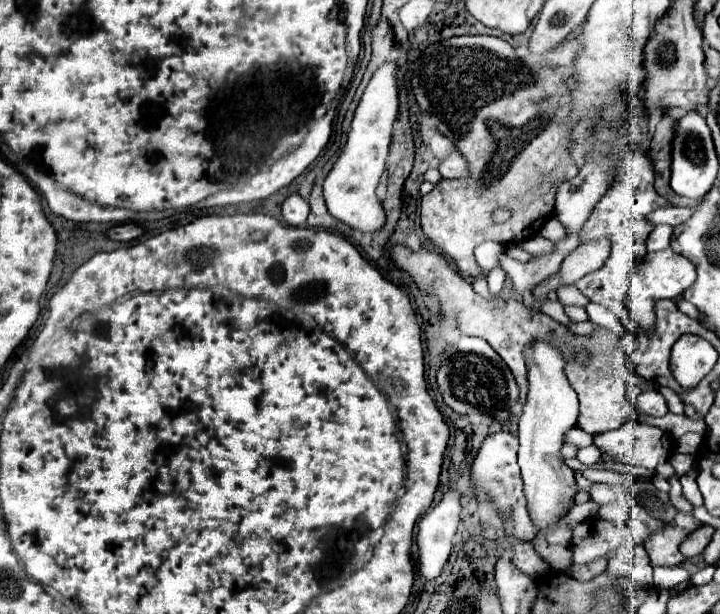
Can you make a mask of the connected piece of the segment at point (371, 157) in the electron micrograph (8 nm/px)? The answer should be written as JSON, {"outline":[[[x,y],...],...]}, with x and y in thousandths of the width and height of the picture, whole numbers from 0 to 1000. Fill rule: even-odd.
{"outline":[[[539,99],[528,106],[525,116],[517,122],[494,174],[483,217],[483,233],[450,295],[450,324],[456,344],[483,370],[503,379],[528,376],[536,363],[536,347],[522,318],[522,308],[533,282],[533,262],[542,239],[544,204],[553,191],[553,171],[553,106],[547,99]]]}

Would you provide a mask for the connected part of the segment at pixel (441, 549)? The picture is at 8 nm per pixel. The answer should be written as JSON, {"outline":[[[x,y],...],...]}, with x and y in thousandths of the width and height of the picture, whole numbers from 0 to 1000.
{"outline":[[[622,796],[614,816],[581,852],[581,891],[583,891],[583,933],[592,943],[606,943],[614,933],[617,917],[628,897],[628,875],[639,852],[639,803],[633,796]]]}

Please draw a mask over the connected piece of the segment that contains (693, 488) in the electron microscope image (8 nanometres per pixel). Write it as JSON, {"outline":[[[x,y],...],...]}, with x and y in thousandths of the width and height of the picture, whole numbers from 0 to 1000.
{"outline":[[[960,765],[944,779],[947,803],[954,816],[963,824],[974,824],[976,809],[967,787],[967,767]]]}

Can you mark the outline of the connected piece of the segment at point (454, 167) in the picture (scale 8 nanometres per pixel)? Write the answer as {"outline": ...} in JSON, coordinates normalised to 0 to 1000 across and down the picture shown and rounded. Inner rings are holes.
{"outline":[[[633,246],[628,252],[622,252],[614,265],[611,265],[611,282],[617,292],[639,292],[639,288],[650,288],[650,269],[647,259]]]}

